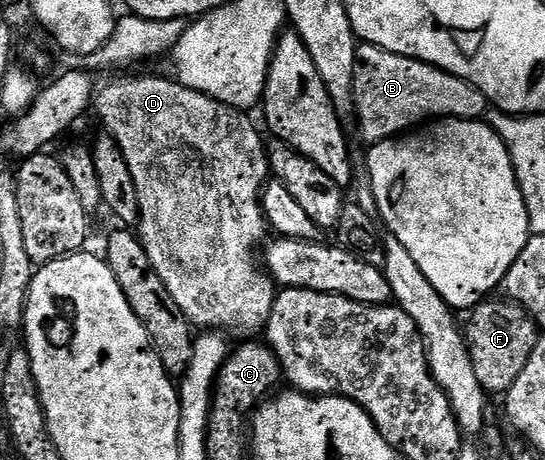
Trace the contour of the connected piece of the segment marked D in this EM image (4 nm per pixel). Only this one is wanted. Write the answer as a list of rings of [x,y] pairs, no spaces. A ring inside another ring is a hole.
[[[125,77],[122,81],[113,81],[110,85],[103,86],[102,89],[100,86],[95,93],[95,113],[96,109],[98,115],[101,116],[102,123],[105,124],[104,128],[112,134],[118,147],[122,149],[123,158],[131,171],[131,178],[134,179],[141,212],[139,236],[147,251],[147,259],[151,259],[151,267],[155,267],[155,271],[159,271],[159,279],[163,279],[163,283],[167,283],[167,291],[171,291],[171,299],[175,299],[175,303],[179,303],[189,324],[201,331],[238,329],[241,333],[249,333],[245,335],[260,334],[269,323],[271,307],[279,292],[273,278],[259,264],[259,250],[266,240],[265,233],[267,234],[267,222],[261,206],[261,194],[264,193],[266,184],[271,177],[267,145],[261,142],[260,131],[245,118],[248,116],[242,110],[232,109],[230,105],[224,105],[199,91],[188,89],[186,85],[180,85],[176,79],[169,78],[168,81],[165,77]]]

